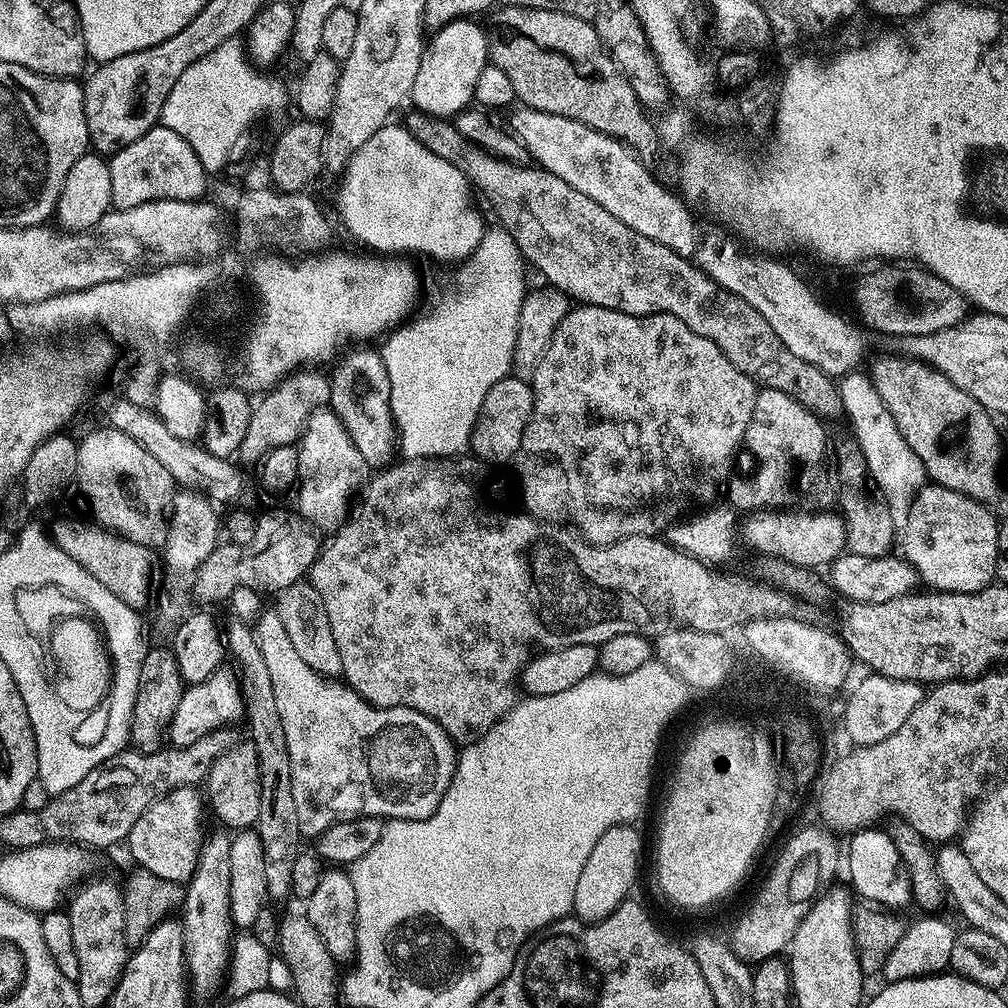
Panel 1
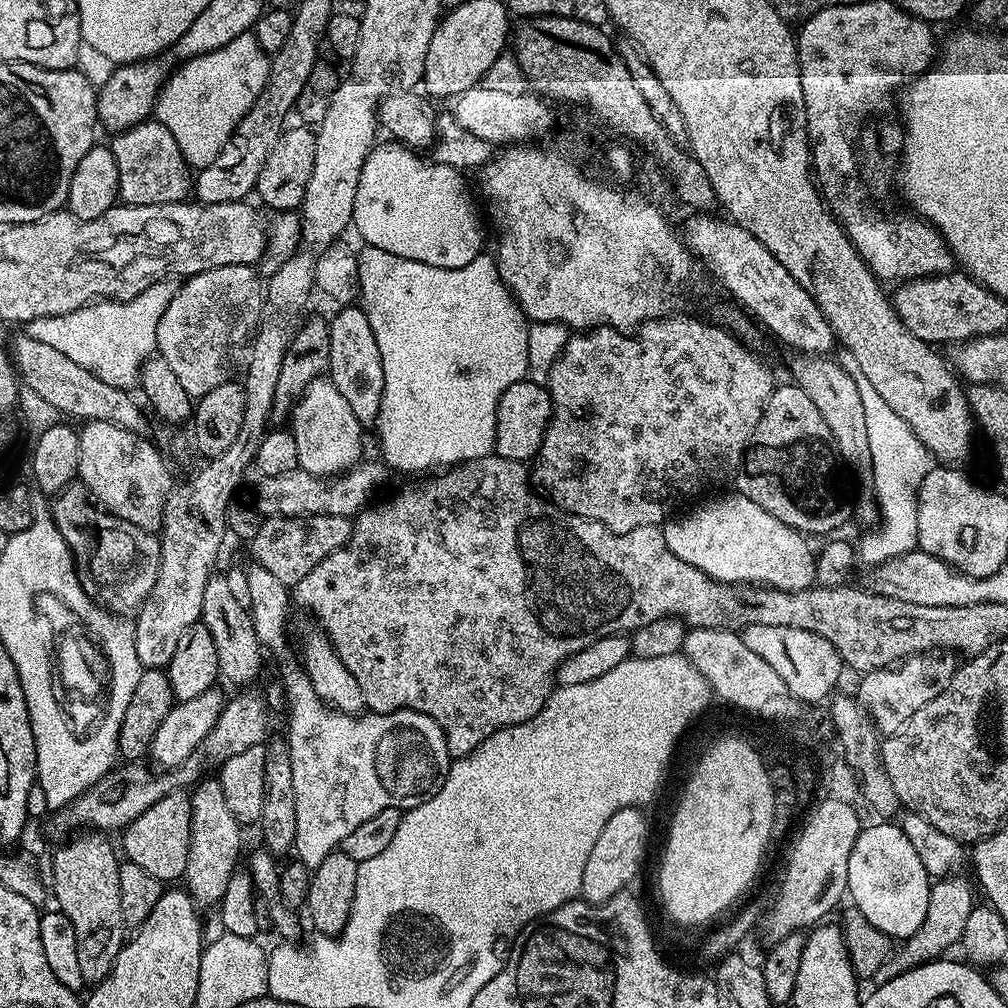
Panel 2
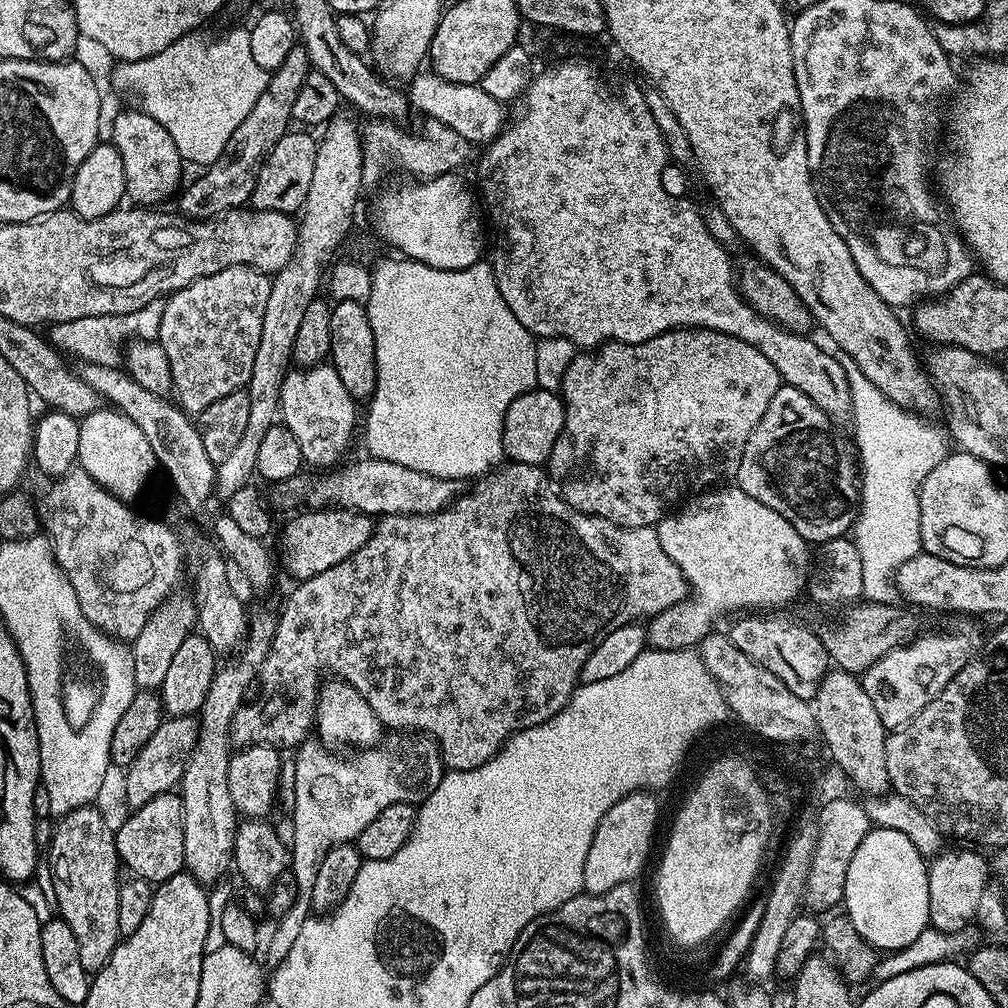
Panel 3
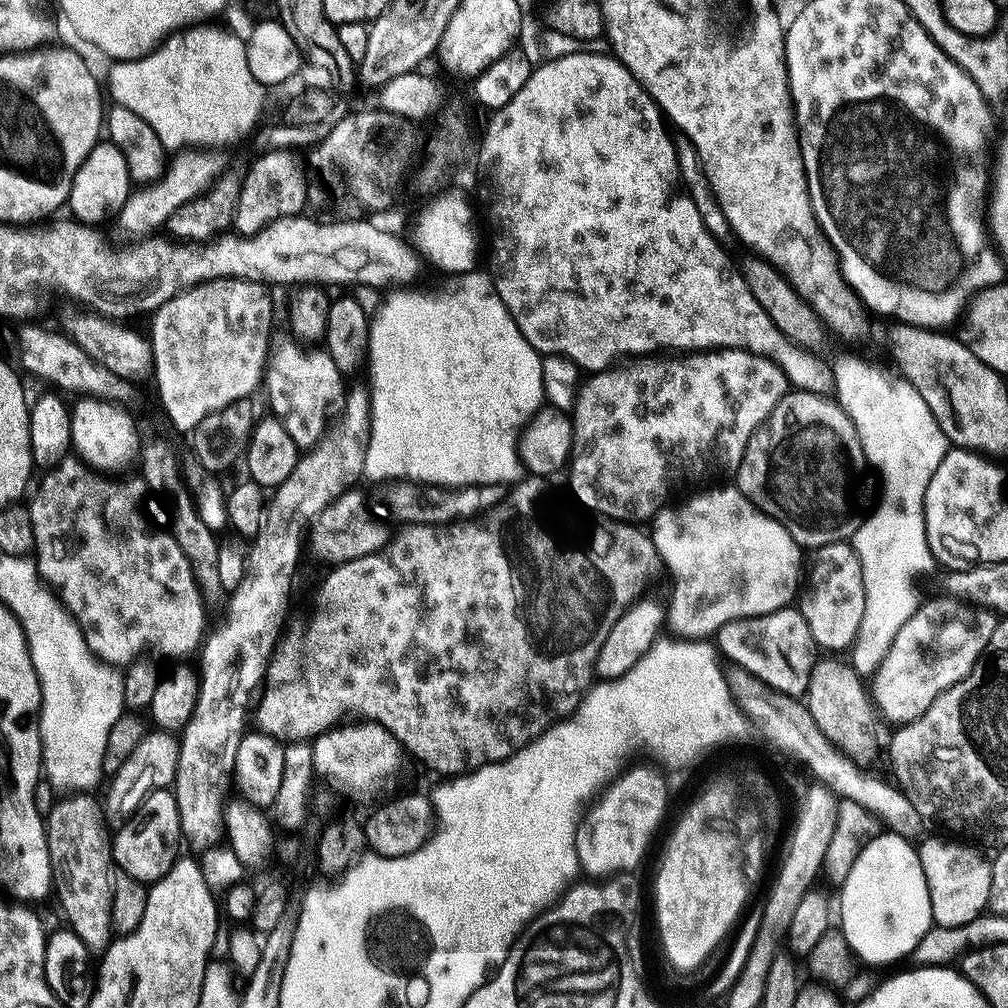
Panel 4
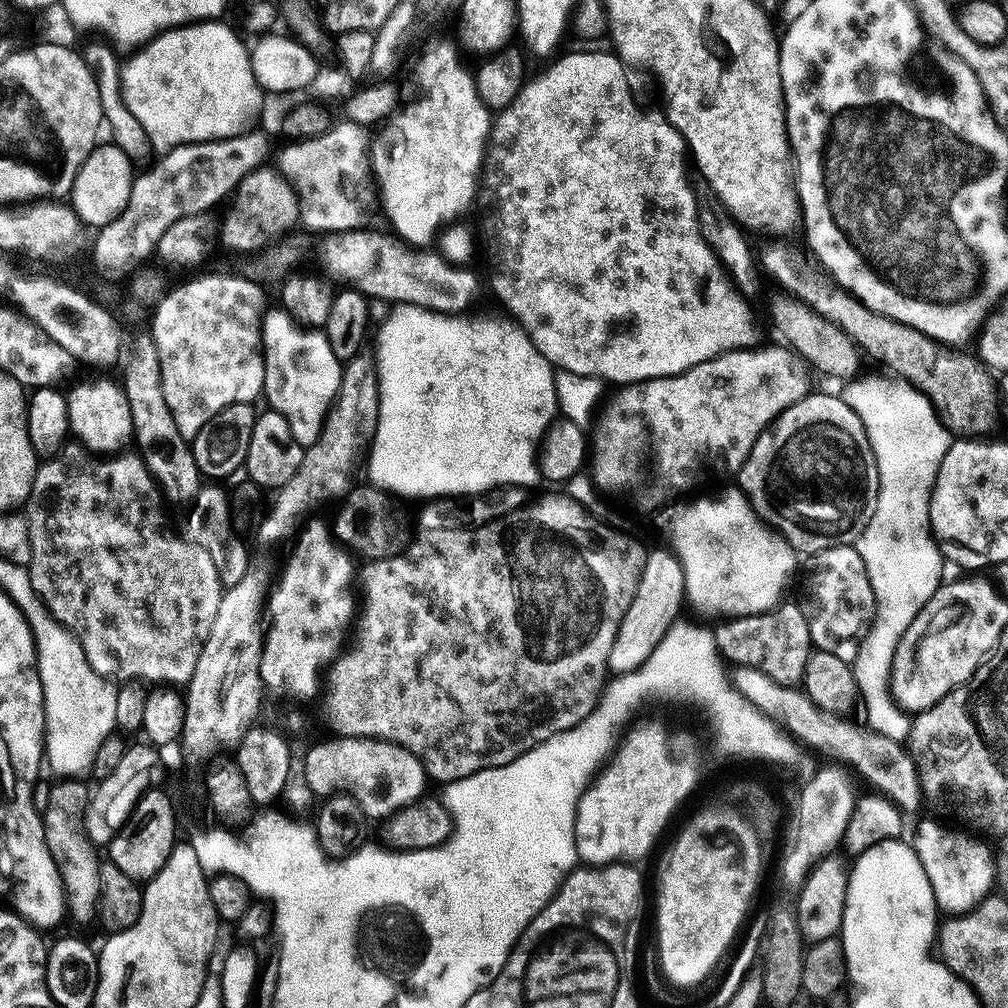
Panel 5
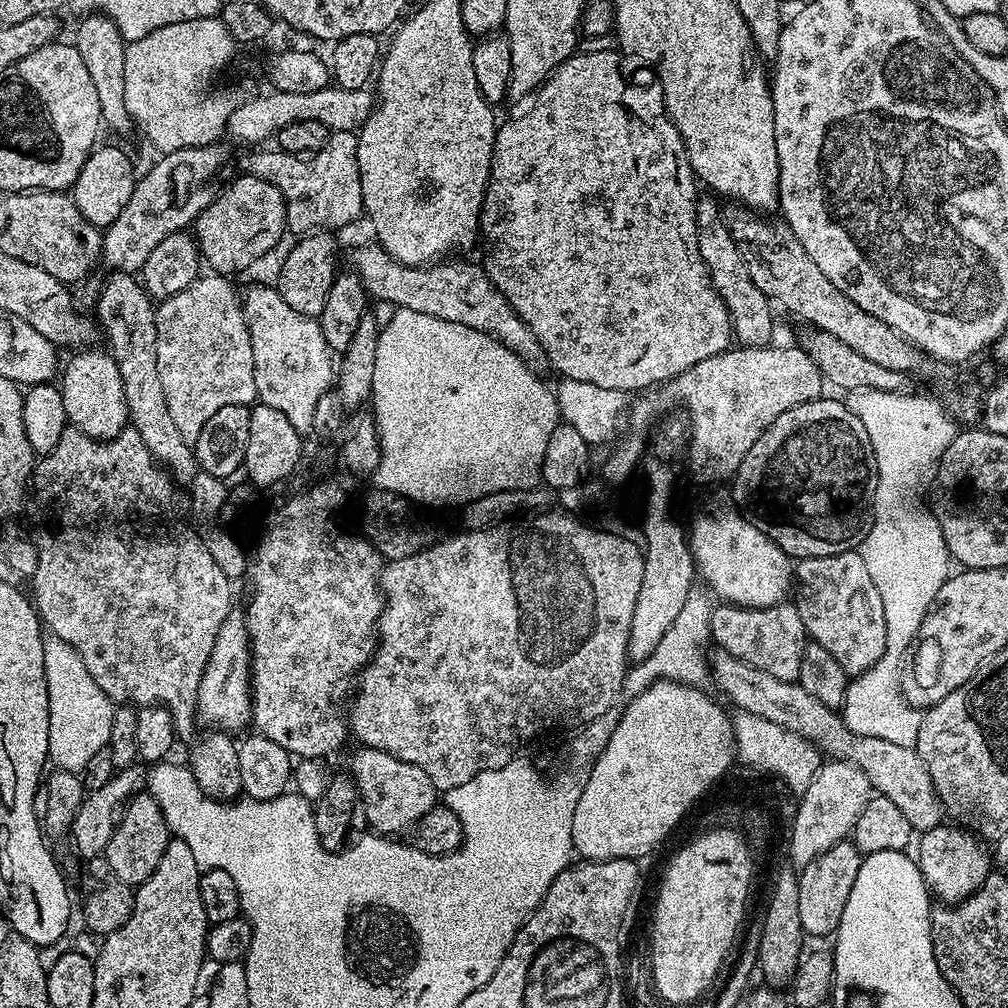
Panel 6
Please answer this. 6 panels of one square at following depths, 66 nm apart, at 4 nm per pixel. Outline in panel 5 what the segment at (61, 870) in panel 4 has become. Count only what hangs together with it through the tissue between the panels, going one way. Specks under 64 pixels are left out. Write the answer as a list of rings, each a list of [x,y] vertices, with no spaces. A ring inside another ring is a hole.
[[[64,778],[49,790],[46,795],[47,804],[42,813],[44,822],[44,837],[46,846],[50,850],[50,858],[54,858],[54,866],[60,875],[60,881],[64,887],[64,903],[69,917],[73,916],[80,924],[88,924],[91,920],[95,921],[100,907],[100,865],[102,856],[96,853],[97,845],[88,833],[86,823],[86,813],[90,808],[90,788],[80,784],[84,782],[73,782],[71,779]]]

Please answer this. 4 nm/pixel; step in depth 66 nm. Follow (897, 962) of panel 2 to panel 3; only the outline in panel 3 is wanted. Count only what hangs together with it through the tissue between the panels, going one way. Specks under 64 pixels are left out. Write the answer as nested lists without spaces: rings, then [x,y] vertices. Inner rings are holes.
[[[974,850],[943,851],[935,857],[928,870],[929,925],[944,933],[958,932],[975,921],[982,890],[990,878],[990,866]],[[968,851],[972,852],[968,852]],[[989,876],[989,877],[988,877]]]

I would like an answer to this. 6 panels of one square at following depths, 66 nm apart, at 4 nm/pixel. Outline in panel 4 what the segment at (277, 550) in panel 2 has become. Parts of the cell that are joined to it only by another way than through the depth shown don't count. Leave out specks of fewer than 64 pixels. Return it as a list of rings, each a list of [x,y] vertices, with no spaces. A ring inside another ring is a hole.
[[[349,490],[313,519],[310,525],[310,540],[311,536],[313,554],[318,559],[325,560],[328,566],[335,566],[379,552],[388,543],[390,531],[388,532],[387,526],[368,509],[360,490]]]

